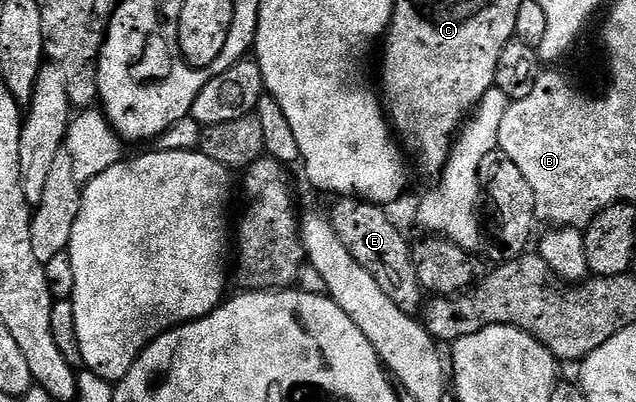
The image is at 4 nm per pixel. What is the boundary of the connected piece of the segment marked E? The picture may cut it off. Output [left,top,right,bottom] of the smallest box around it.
[330,197,422,314]

